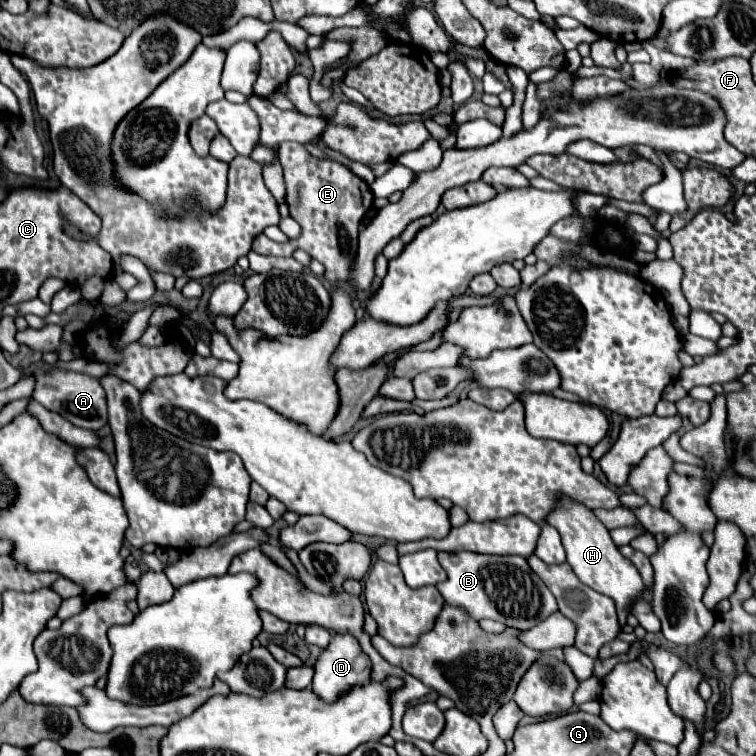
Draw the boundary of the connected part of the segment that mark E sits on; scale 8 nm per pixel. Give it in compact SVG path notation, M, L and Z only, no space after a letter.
M295 142L280 145L280 164L286 180L286 204L290 208L290 216L302 228L302 234L296 240L282 244L282 256L292 256L296 248L306 250L326 266L324 278L330 284L346 284L358 248L360 222L374 202L370 186L342 164L312 158L304 146Z

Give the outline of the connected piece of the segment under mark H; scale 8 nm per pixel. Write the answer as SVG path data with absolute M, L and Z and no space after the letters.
M562 498L558 508L548 516L546 522L552 524L560 532L562 544L566 546L568 564L572 566L578 580L582 584L590 586L592 590L596 590L596 592L600 592L600 594L614 600L614 604L618 608L619 624L623 627L626 624L628 614L630 614L632 602L636 598L640 598L642 592L644 592L644 582L642 582L638 570L634 568L634 564L618 552L618 548L612 542L608 530L594 516L594 512L588 510L582 504L576 504L574 500Z

